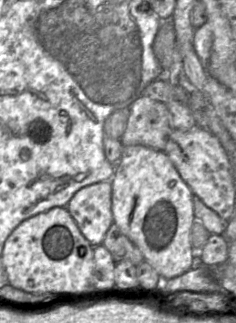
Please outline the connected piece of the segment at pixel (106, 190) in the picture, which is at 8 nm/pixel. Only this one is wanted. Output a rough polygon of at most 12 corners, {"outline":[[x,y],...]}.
{"outline":[[111,181],[78,190],[66,207],[101,245],[114,223]]}

